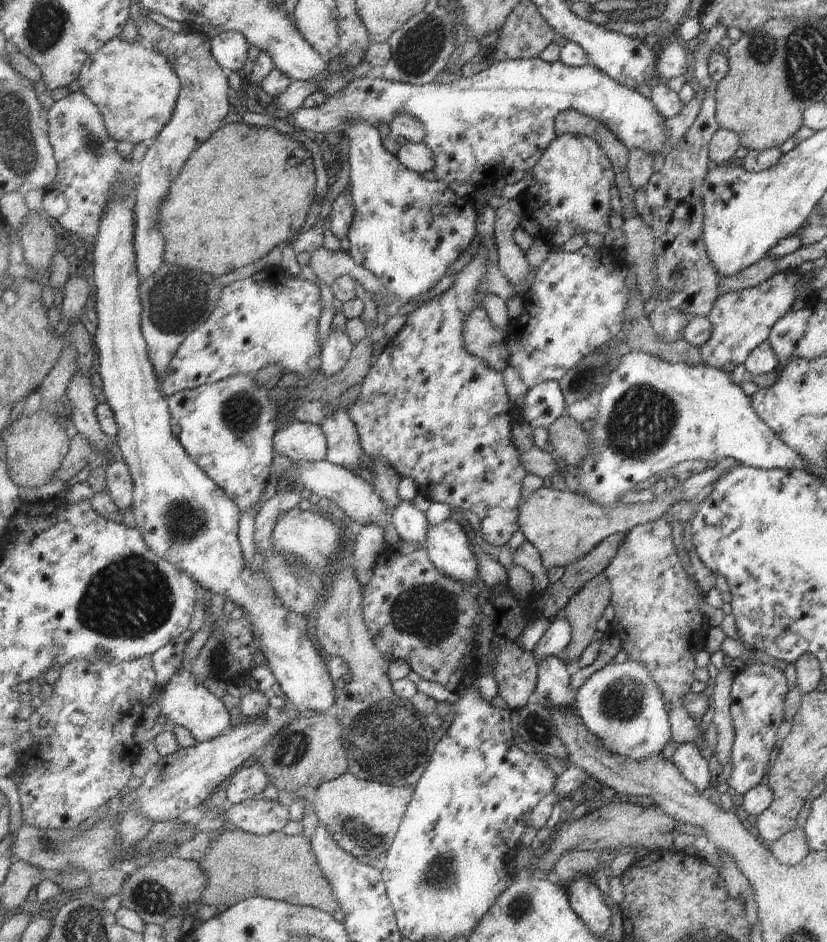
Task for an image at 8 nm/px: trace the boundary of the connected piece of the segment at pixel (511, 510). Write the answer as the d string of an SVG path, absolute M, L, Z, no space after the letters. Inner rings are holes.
M480 233L475 236L471 247L475 249L475 253L471 256L469 264L466 264L459 272L455 274L455 280L451 286L443 293L437 295L433 300L421 305L415 311L407 314L407 324L405 328L394 336L386 344L382 353L378 356L376 363L371 367L367 378L359 386L360 392L356 401L349 406L347 412L350 412L351 420L355 422L361 436L363 450L369 457L383 456L391 462L391 466L399 472L401 476L413 478L416 480L429 500L432 502L441 502L449 504L451 508L465 513L470 511L477 514L481 520L482 538L489 542L493 542L497 546L509 544L509 540L513 538L513 534L520 530L519 515L521 504L521 490L523 490L523 480L527 476L526 466L522 464L521 452L514 444L514 424L521 421L520 410L522 409L522 401L512 401L507 395L507 388L503 384L503 376L501 372L491 368L487 363L482 361L479 357L471 354L466 348L466 341L463 338L463 328L466 327L467 316L471 316L471 312L475 312L477 308L483 308L480 300L489 296L487 292L479 292L479 286L483 282L483 278L487 276L489 270L489 254L491 248L485 244L485 236Z

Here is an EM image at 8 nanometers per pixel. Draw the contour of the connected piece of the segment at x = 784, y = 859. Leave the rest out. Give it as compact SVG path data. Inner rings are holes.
M793 827L772 843L766 844L771 856L785 866L795 866L809 852L803 830Z

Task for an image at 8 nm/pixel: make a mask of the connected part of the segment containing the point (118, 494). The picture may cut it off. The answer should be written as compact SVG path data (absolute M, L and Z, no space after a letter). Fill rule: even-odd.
M115 461L106 467L106 478L109 488L108 493L113 498L113 502L121 508L121 511L132 507L135 484L126 461Z

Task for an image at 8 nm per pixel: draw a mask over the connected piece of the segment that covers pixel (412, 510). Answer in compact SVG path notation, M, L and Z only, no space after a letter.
M401 500L391 518L403 541L425 548L430 526L425 512L419 510L411 500Z

